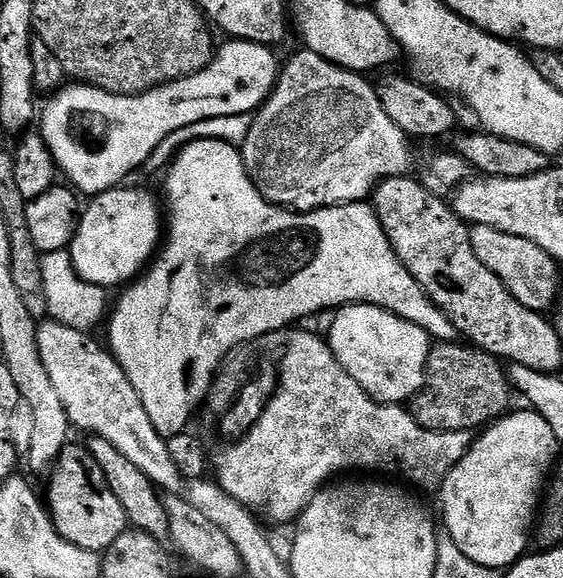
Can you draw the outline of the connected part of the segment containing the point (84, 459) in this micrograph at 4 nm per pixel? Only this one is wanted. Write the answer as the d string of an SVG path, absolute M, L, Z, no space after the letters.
M65 445L61 455L57 457L57 463L53 465L53 469L48 475L49 502L47 498L47 509L49 517L52 518L53 526L59 532L59 536L63 536L63 540L84 550L104 552L109 546L115 544L115 540L127 530L123 504L119 504L119 500L115 500L115 492L111 492L111 488L107 484L107 476L103 476L99 464L95 464L89 449L84 445L73 445Z

